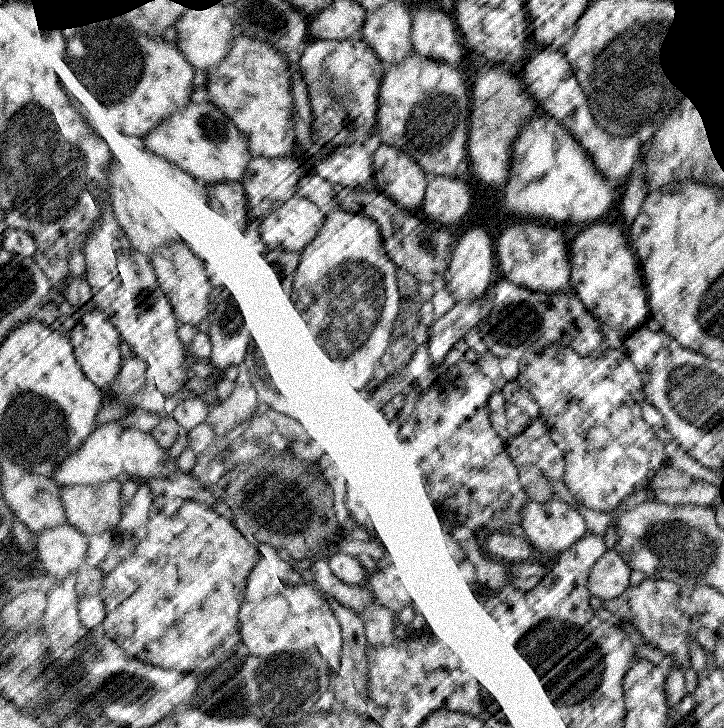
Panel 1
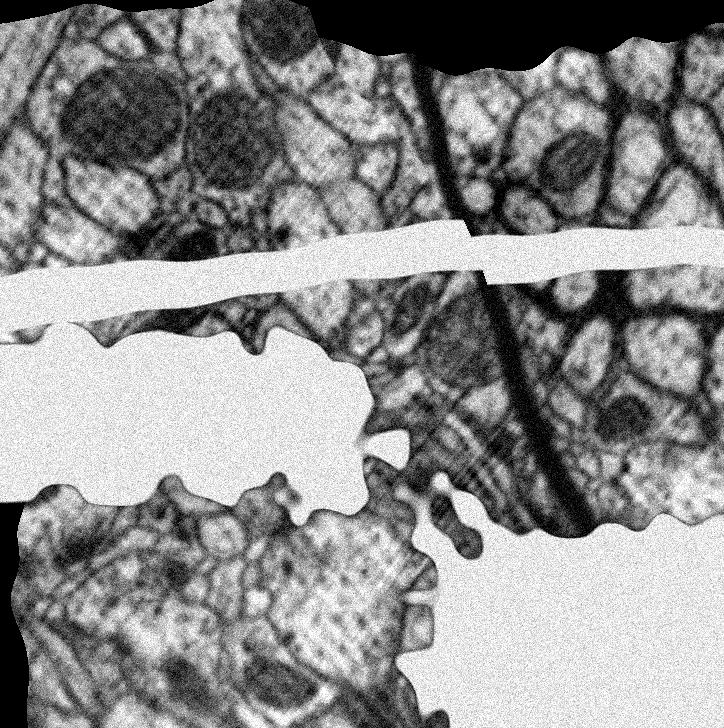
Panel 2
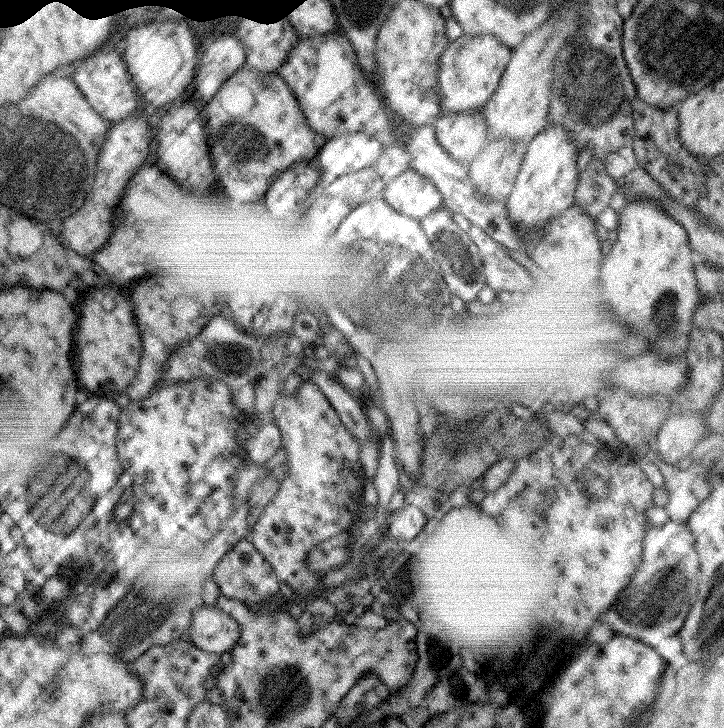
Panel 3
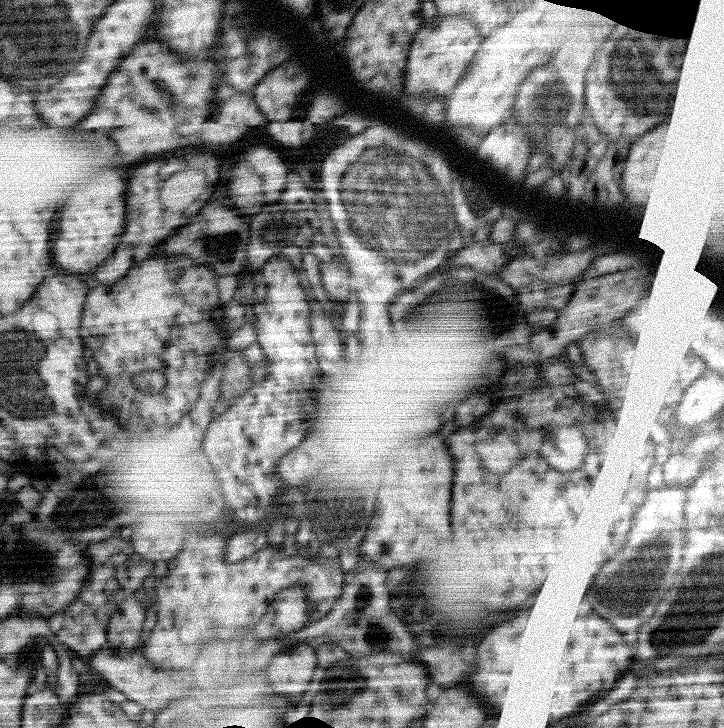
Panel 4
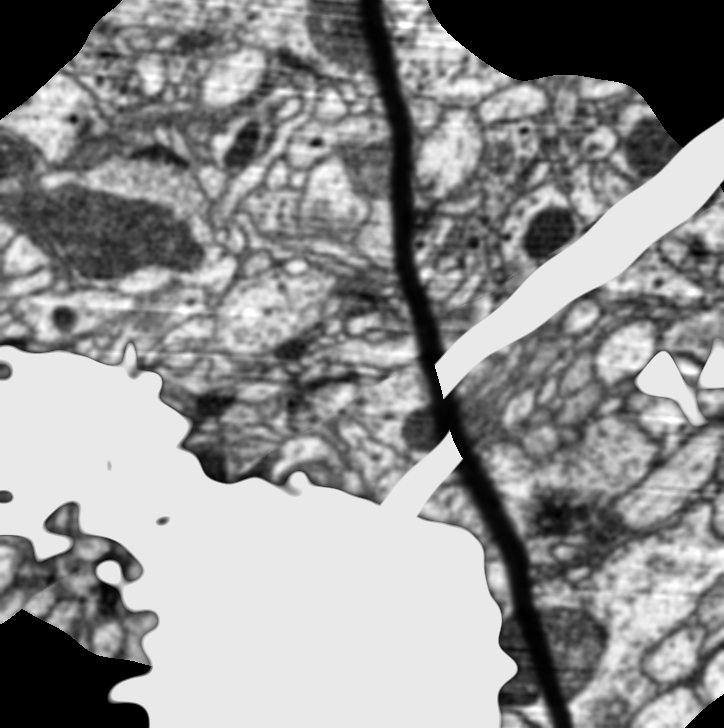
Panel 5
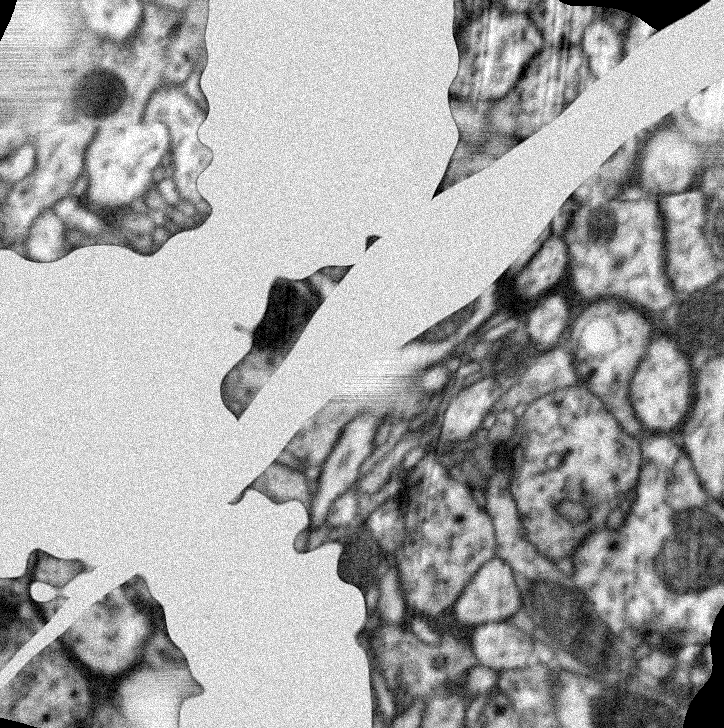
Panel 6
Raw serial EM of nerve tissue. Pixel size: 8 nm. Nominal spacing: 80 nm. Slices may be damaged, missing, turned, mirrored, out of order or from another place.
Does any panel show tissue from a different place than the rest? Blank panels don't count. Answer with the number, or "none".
5

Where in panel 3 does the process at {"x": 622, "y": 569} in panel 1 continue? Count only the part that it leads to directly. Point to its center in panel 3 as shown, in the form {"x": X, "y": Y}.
{"x": 213, "y": 630}

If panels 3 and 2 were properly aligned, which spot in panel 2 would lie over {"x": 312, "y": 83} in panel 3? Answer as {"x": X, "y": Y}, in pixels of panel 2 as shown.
{"x": 482, "y": 119}

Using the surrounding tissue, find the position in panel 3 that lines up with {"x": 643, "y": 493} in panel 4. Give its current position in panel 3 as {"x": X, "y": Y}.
{"x": 658, "y": 514}

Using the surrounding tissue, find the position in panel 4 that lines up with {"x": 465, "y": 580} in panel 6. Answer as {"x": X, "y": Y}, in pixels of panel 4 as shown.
{"x": 222, "y": 487}

